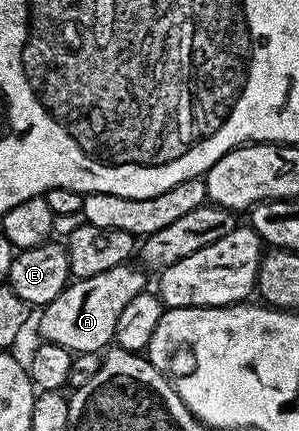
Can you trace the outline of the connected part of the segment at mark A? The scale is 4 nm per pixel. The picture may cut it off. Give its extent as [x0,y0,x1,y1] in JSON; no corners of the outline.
[38,264,147,354]

